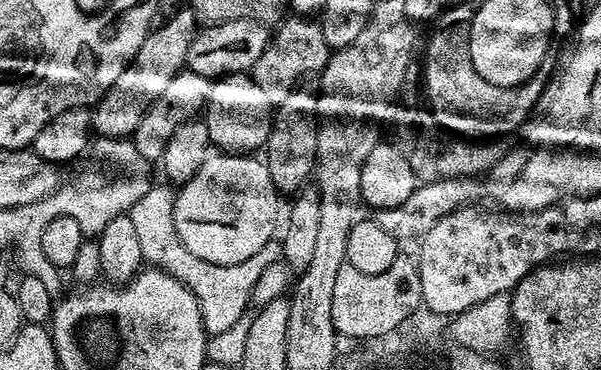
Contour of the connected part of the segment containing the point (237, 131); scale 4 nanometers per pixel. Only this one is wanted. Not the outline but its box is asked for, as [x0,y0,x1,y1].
[204,75,272,153]

